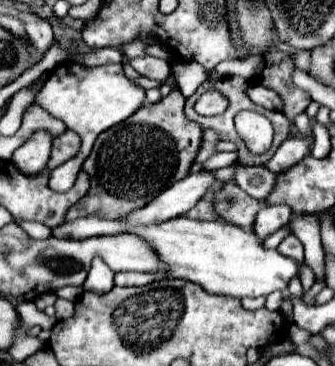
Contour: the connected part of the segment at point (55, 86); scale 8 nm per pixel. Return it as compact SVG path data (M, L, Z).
M63 62L59 64L47 78L45 86L37 94L35 102L53 114L55 118L63 120L69 130L77 132L81 136L81 152L77 158L71 158L67 164L57 166L51 176L49 176L49 188L55 192L67 192L73 188L77 180L77 172L81 170L85 158L89 156L95 138L105 132L107 128L127 120L131 114L135 114L143 104L145 104L145 90L137 86L135 82L127 80L123 74L121 64L103 64L103 66L93 66L85 68L77 62Z

